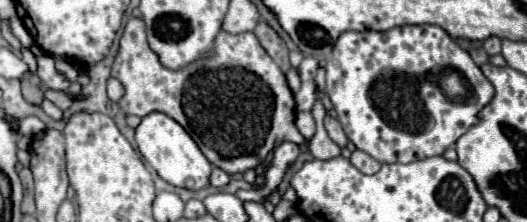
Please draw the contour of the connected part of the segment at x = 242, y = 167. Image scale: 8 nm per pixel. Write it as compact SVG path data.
M129 18L119 42L119 54L113 62L111 76L117 78L125 88L125 96L119 100L119 106L125 114L145 118L151 112L163 112L171 116L195 140L205 158L213 166L225 170L227 174L243 174L255 168L267 158L271 150L275 150L283 142L293 142L297 146L307 144L307 140L295 126L295 98L285 80L285 74L261 48L253 32L227 34L221 30L215 38L211 56L199 58L179 70L169 70L161 64L159 56L149 48L145 22L141 18Z

